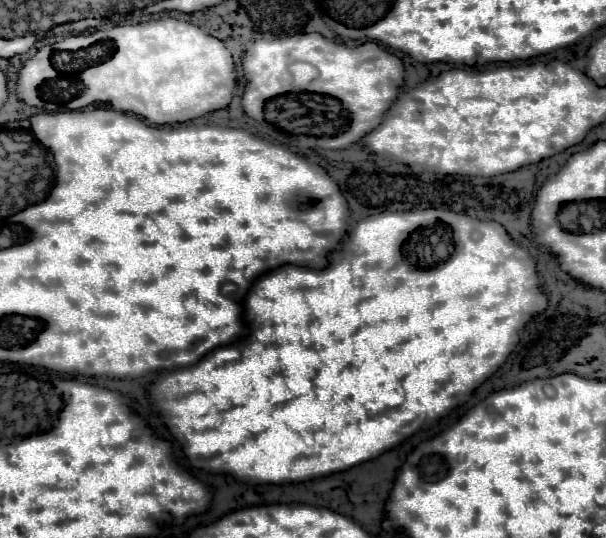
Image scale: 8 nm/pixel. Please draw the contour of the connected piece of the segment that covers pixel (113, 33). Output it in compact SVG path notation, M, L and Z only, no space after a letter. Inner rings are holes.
M171 16L143 22L143 24L131 24L131 26L113 26L113 28L103 28L91 34L77 34L77 36L67 36L55 44L43 46L37 50L37 54L25 62L25 66L19 72L19 82L17 82L17 94L23 102L29 106L43 108L45 112L65 112L69 110L79 110L89 104L109 104L115 110L121 112L133 112L137 116L147 118L153 124L173 124L173 122L187 122L195 120L199 116L205 116L209 112L227 108L233 92L237 88L237 76L235 76L235 62L231 58L231 52L225 48L225 44L207 34L203 28L175 20ZM97 40L111 40L115 44L115 52L111 58L105 62L87 66L81 72L71 72L63 74L53 66L53 52L73 52L73 50L83 50L95 44Z

